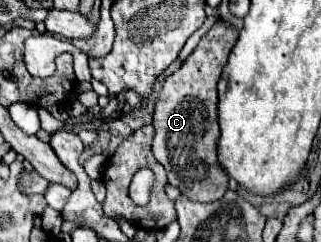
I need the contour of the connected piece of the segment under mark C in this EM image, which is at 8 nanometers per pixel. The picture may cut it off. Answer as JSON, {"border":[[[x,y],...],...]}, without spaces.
{"border":[[[217,22],[201,38],[183,66],[165,78],[165,84],[155,98],[153,156],[167,170],[169,184],[177,186],[189,200],[215,202],[221,200],[227,190],[229,178],[217,162],[217,78],[227,64],[237,36],[239,32],[233,26]]]}

